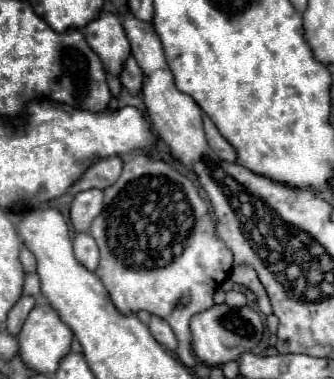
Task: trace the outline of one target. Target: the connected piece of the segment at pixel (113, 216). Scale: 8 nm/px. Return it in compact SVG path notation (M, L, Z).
M143 153L127 161L123 165L121 177L103 193L105 207L101 215L97 215L91 223L91 235L95 237L101 251L101 263L95 269L97 277L103 281L113 305L121 315L137 315L139 311L149 311L151 315L165 319L169 325L179 325L179 357L183 351L189 353L189 319L195 313L213 307L213 293L227 279L233 267L231 251L221 239L215 237L215 223L205 201L185 175L167 163Z

